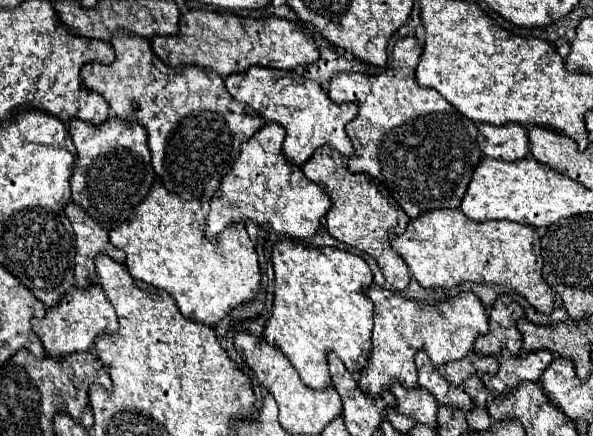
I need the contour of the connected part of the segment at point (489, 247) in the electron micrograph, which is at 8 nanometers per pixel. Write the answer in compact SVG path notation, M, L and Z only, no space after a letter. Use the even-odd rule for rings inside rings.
M441 208L423 212L419 220L409 220L405 232L391 238L391 246L403 256L423 288L451 288L459 282L501 284L523 294L539 312L549 314L553 310L553 292L541 276L539 234L529 224L509 220L473 222L459 208Z

